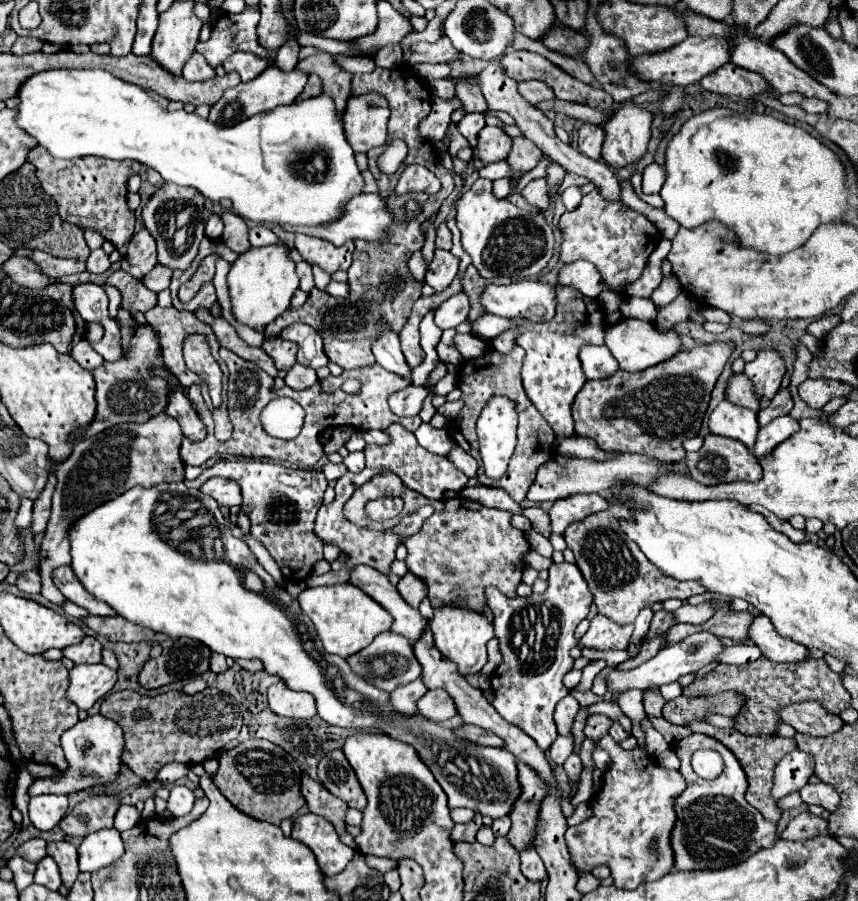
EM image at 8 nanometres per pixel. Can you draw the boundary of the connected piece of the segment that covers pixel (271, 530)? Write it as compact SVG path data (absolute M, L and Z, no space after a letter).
M220 460L212 468L204 470L202 476L194 480L186 480L184 484L190 489L200 489L204 482L222 476L236 480L242 488L242 510L252 520L252 536L258 538L270 556L280 566L282 574L290 582L306 580L312 572L312 566L322 560L322 542L314 534L316 512L322 506L324 492L328 488L326 478L318 470L300 470L288 468L272 462L230 462Z

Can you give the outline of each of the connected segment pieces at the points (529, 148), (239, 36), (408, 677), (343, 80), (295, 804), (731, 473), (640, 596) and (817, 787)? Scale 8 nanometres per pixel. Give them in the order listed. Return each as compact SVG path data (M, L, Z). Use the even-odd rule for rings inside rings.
M514 138L514 146L508 156L510 164L510 194L516 194L520 178L530 172L542 158L542 152L536 144L526 138Z
M246 6L240 14L222 12L212 24L212 34L196 46L210 66L222 64L234 52L252 52L266 58L266 50L258 44L256 26L260 20L258 8Z
M396 632L378 634L370 646L366 646L362 652L350 656L348 664L354 672L364 676L370 684L374 684L376 688L386 690L386 692L392 692L394 688L404 686L422 674L422 668L414 656L410 640L406 640L404 636L398 636Z
M318 52L314 56L308 56L304 60L298 62L296 66L298 70L302 72L308 72L308 74L318 74L322 78L322 84L324 84L324 92L330 94L336 102L336 110L338 110L338 116L342 116L344 108L346 108L346 102L350 98L350 84L352 84L352 74L342 70L334 56L326 54L326 52Z
M246 740L218 758L218 772L212 776L222 796L246 816L280 826L284 818L292 818L306 802L300 794L302 770L294 758L268 740Z
M708 434L704 438L704 444L698 452L686 454L684 458L690 476L700 482L700 484L722 484L722 482L736 482L736 480L746 480L746 482L758 482L762 478L762 468L756 460L756 456L752 456L738 440L730 440L730 438L722 438L716 434Z
M610 506L604 512L570 524L564 534L564 540L576 556L578 568L586 578L600 614L608 616L616 624L632 624L642 608L650 608L652 604L664 602L666 598L678 598L684 602L694 594L706 592L706 588L702 588L702 584L698 582L670 580L668 576L658 572L646 560L640 548L636 548L636 544L624 534L620 520L632 520L630 510L626 510L624 506Z
M820 782L820 784L806 784L800 790L800 798L802 798L804 804L822 806L828 812L834 812L838 808L838 802L840 802L838 792L832 786L824 784L824 782Z

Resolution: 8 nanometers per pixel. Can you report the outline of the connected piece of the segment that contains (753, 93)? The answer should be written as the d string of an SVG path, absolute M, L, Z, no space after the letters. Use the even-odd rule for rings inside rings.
M734 64L718 68L716 72L702 78L700 84L708 92L724 96L740 96L740 98L758 98L760 94L772 90L762 76Z

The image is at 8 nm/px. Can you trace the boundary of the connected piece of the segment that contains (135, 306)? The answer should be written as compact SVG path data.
M116 270L108 276L106 280L110 286L118 288L120 296L122 296L122 302L120 306L124 310L128 310L130 314L134 312L148 312L150 308L156 306L156 294L150 292L146 286L142 286L142 282L138 280L132 280L130 274L126 274L124 270Z

